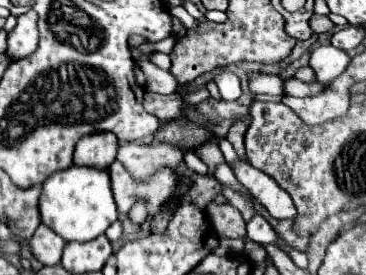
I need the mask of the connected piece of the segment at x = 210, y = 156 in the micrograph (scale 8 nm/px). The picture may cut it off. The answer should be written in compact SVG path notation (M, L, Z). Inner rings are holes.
M204 145L196 151L200 155L200 159L206 163L208 167L208 175L212 175L212 167L216 167L218 163L224 163L224 155L216 145Z

